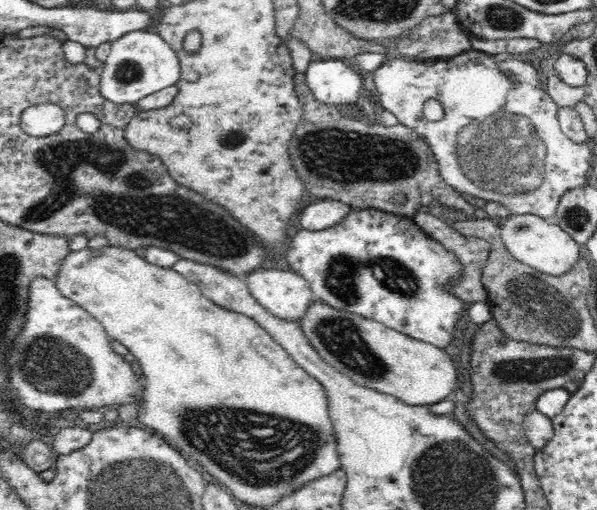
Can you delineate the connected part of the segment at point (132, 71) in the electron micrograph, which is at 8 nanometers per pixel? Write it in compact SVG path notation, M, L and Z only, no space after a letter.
M135 30L111 43L100 75L99 93L112 104L137 106L147 95L177 85L180 77L181 64L176 52L159 35Z

